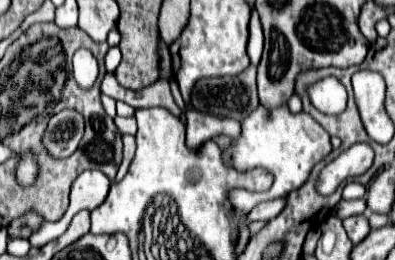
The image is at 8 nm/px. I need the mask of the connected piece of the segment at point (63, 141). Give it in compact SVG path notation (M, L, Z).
M62 109L60 113L50 117L48 129L46 129L46 149L52 157L62 159L70 157L84 133L84 117L76 109Z

